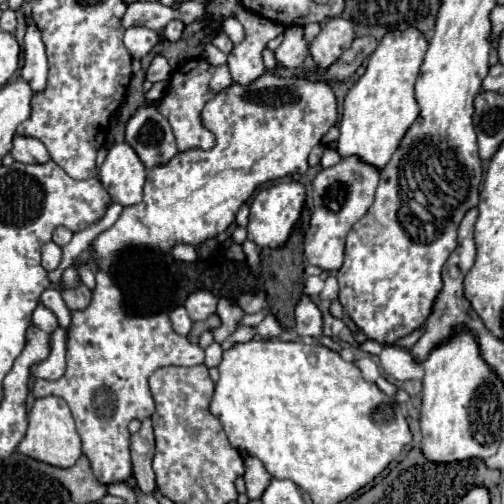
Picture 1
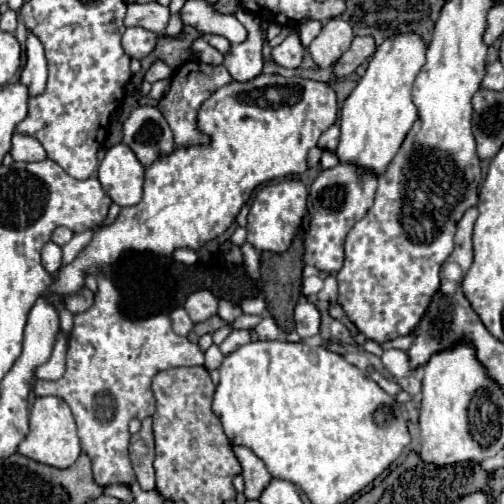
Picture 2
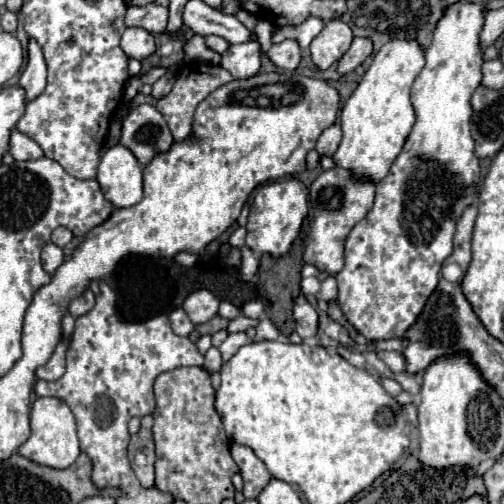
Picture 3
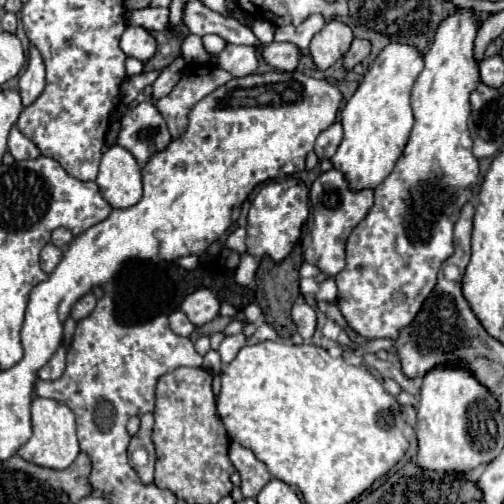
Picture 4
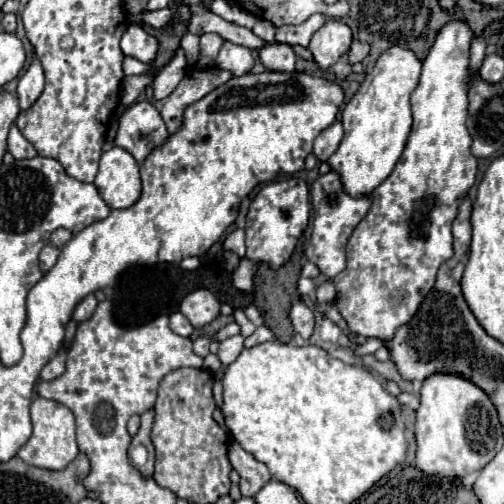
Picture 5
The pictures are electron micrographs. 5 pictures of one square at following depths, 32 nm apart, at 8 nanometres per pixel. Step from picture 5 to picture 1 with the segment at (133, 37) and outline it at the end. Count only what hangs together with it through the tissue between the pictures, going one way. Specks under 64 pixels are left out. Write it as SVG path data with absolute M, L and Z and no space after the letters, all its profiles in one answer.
M138 26L138 28L128 28L124 34L124 46L132 54L134 60L144 58L154 46L158 44L158 36L154 30Z

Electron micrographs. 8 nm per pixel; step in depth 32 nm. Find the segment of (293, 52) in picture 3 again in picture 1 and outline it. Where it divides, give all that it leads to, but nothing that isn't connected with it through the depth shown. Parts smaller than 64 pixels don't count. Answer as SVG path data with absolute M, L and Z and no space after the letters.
M288 26L284 32L284 42L280 48L274 52L278 62L284 68L300 68L310 54L308 42L304 38L304 28L302 26Z

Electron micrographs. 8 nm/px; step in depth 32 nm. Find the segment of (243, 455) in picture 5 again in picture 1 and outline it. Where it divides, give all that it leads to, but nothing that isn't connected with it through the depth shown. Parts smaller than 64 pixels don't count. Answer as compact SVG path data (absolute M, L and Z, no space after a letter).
M246 456L246 474L244 474L244 480L246 480L246 494L250 500L258 500L264 490L268 488L272 476L266 472L266 468L260 464L260 460L252 458L252 456Z

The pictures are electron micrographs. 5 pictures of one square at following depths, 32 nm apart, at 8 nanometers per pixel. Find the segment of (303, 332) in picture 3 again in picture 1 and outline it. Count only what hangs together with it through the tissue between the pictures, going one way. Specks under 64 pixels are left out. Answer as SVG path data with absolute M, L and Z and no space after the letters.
M308 298L296 306L296 330L300 336L322 336L322 312Z

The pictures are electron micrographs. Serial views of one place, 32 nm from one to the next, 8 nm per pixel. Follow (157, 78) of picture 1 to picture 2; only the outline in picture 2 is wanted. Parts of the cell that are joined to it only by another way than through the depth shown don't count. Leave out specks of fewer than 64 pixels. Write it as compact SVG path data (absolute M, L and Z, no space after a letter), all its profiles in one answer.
M156 60L150 70L144 74L144 80L148 80L150 84L158 82L158 80L164 80L164 78L170 78L172 76L172 68L164 62L164 60Z

